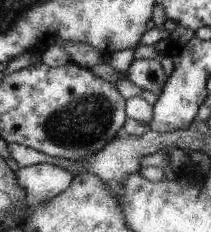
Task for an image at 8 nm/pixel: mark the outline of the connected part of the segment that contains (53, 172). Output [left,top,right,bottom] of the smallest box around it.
[16,163,74,209]

